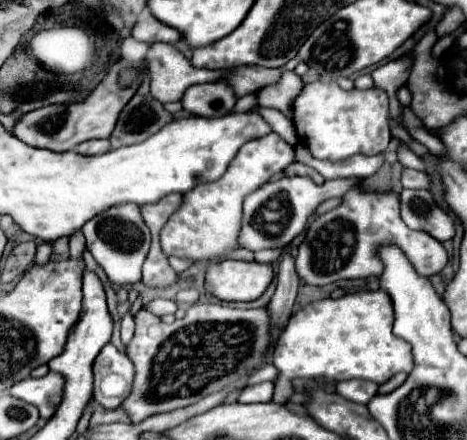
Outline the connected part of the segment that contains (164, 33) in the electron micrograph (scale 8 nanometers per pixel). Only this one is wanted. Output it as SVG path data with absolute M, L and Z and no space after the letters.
M149 17L149 19L137 21L133 25L133 37L137 41L145 41L145 43L157 43L157 41L177 43L183 35L175 27L167 27L165 23L157 21L155 17Z

